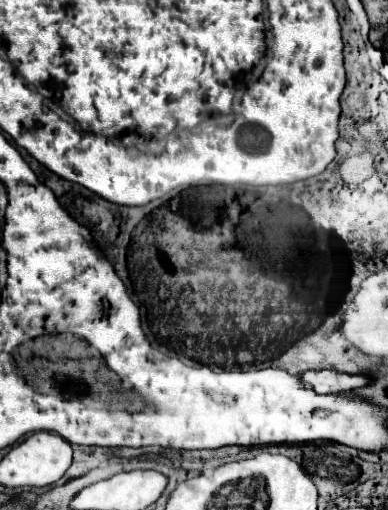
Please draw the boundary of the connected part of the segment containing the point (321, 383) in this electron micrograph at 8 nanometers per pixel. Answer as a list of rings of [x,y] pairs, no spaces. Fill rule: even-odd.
[[[304,371],[300,373],[300,379],[320,395],[346,393],[370,383],[370,379],[364,375],[348,375],[338,371]]]

